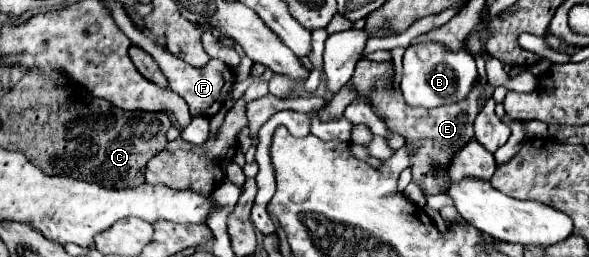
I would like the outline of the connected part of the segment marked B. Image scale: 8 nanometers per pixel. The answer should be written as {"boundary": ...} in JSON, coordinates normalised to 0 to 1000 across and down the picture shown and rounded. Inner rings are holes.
{"boundary":[[[720,160],[710,175],[696,175],[686,206],[686,276],[679,346],[693,409],[699,416],[747,416],[761,401],[774,401],[791,385],[795,354],[805,339],[812,300],[805,222],[791,191],[764,198],[750,167]]]}

